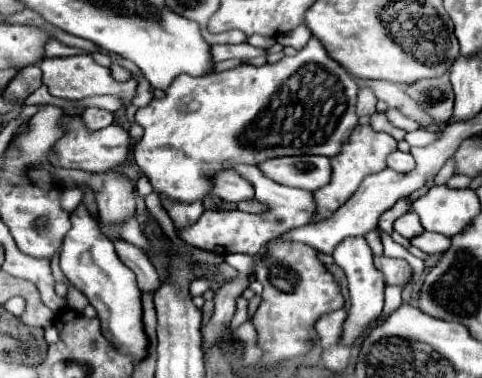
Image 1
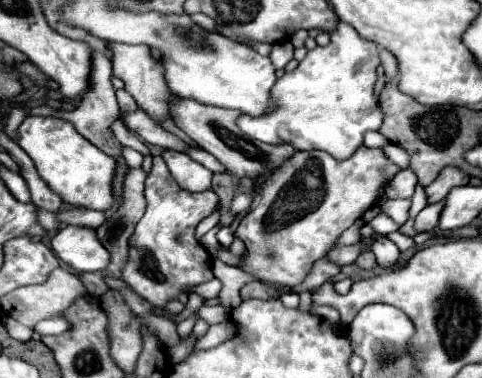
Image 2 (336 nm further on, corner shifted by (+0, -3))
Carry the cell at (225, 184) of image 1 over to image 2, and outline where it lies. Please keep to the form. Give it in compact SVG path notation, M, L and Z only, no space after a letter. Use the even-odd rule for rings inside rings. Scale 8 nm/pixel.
M164 150L162 158L170 170L170 174L174 176L174 180L190 192L202 192L210 188L210 180L212 180L212 172L206 170L202 164L198 164L196 160L192 160L190 156L182 154L182 152L174 152L174 150Z

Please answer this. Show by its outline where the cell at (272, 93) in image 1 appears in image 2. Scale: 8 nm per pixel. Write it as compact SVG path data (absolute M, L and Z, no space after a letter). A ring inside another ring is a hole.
M338 22L336 30L330 32L328 46L310 50L294 72L286 72L274 84L276 110L260 118L242 114L238 126L250 138L266 144L288 142L296 150L324 150L344 160L362 146L368 130L380 130L384 122L384 112L374 96L378 64L378 46L360 38L350 24Z

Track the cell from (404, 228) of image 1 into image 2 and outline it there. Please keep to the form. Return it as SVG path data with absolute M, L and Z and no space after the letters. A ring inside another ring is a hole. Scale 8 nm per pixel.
M438 202L438 204L428 204L418 216L416 216L416 224L414 224L414 230L416 232L428 232L432 228L438 226L438 220L440 220L440 212L444 208L444 202Z

